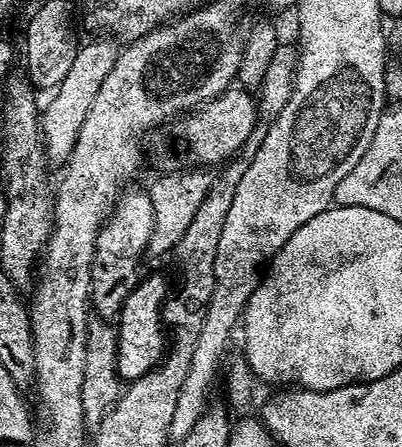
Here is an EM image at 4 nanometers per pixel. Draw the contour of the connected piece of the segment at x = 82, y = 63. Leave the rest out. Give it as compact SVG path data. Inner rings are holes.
M90 38L79 47L72 66L64 80L53 89L50 101L45 102L40 112L42 140L46 146L46 157L58 166L65 165L72 154L72 146L76 146L76 138L80 134L80 126L84 126L84 118L88 118L88 106L92 106L92 98L100 90L100 82L108 78L112 66L116 66L119 45L110 38Z

